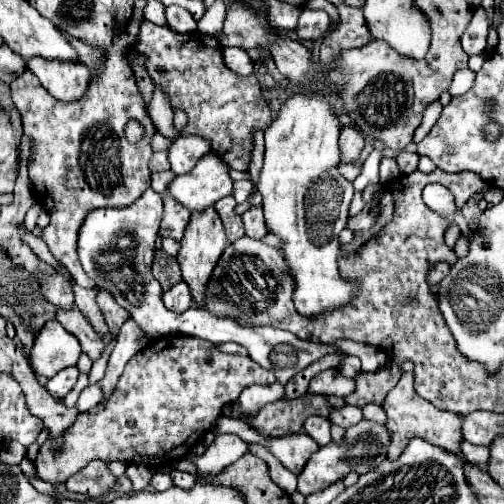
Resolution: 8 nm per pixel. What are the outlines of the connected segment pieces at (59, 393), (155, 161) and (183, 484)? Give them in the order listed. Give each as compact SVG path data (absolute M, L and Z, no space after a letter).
M65 367L65 369L59 371L55 377L49 379L47 391L49 391L51 395L55 395L55 397L65 397L65 395L73 389L77 377L79 377L77 367Z
M159 151L159 153L153 153L153 159L149 161L149 169L155 173L155 171L167 171L169 169L169 161L167 161L167 151Z
M173 469L173 473L171 473L171 477L173 477L173 483L175 483L177 487L181 487L181 489L191 489L193 483L195 483L195 477L193 477L193 475L183 475L181 471L175 471L175 469Z

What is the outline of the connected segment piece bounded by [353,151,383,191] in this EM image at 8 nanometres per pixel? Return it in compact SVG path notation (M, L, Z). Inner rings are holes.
M371 151L371 155L365 159L363 163L363 171L361 175L353 181L353 189L355 191L363 191L367 185L377 185L379 183L379 175L377 175L377 167L381 161L381 153L379 151Z

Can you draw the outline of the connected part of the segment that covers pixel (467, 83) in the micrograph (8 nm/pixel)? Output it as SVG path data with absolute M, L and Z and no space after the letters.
M461 69L453 77L449 93L451 95L463 95L465 91L469 91L473 87L473 81L475 81L475 73L471 69Z

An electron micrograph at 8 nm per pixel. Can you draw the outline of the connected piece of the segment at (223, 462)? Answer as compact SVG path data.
M223 433L215 435L207 451L199 457L191 457L191 461L197 465L197 471L201 475L207 475L207 473L217 473L227 465L235 463L243 453L247 453L247 443L233 433Z

